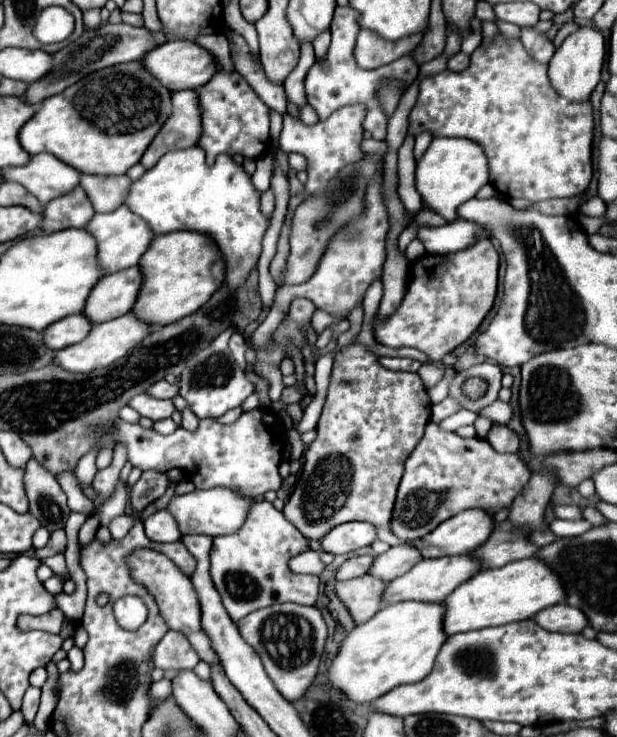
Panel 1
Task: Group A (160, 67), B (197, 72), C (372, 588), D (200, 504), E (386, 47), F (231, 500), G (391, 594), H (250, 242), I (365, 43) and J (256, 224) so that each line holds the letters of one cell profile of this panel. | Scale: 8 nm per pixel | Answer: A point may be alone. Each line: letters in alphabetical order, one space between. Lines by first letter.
A B
C
D F
E I
G
H J

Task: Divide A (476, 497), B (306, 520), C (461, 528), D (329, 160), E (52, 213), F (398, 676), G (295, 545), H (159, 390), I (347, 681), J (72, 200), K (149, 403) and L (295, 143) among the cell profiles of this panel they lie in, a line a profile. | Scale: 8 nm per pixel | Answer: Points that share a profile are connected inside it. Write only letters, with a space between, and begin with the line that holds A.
A
B
C
D L
E J
F I
G
H
K

